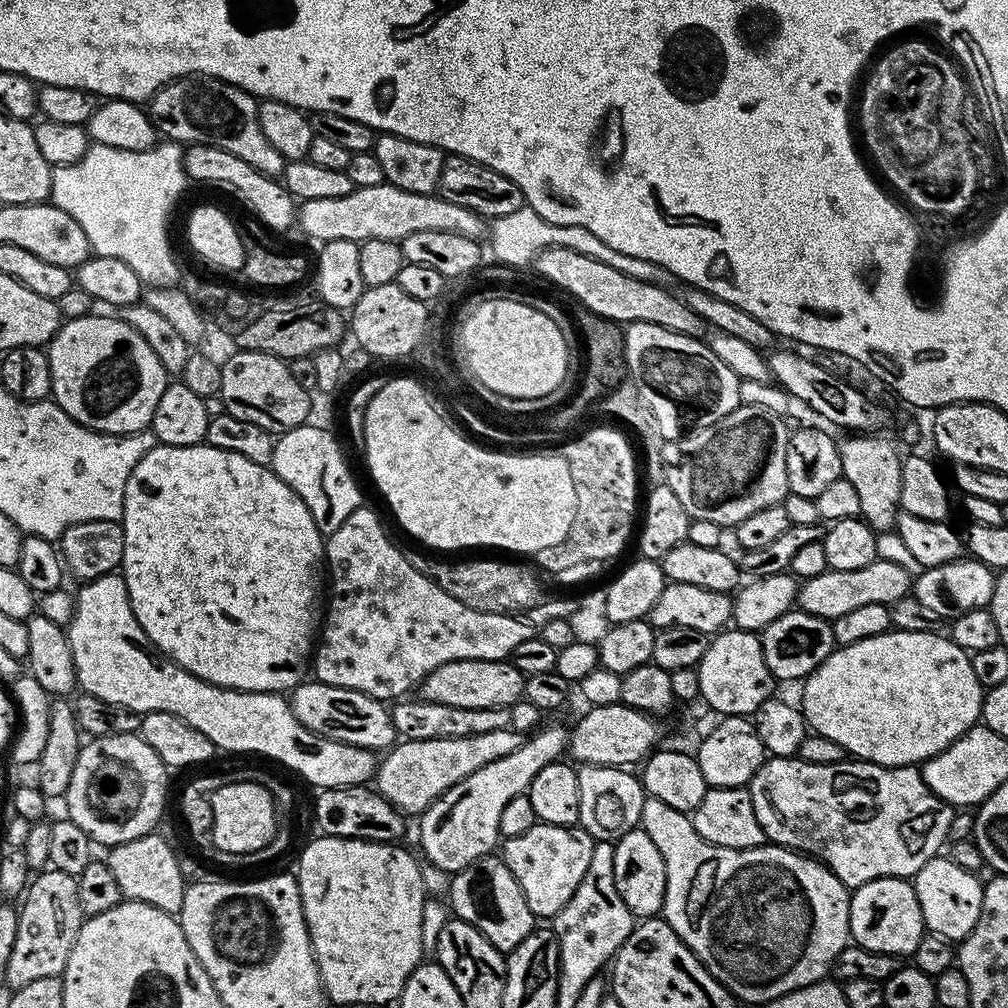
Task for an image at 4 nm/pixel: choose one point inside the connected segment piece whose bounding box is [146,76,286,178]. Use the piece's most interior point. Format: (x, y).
(193, 109)

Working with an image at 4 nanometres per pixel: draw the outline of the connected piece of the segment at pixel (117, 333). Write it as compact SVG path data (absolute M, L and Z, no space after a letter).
M89 314L61 323L46 351L52 379L51 399L70 418L95 432L125 436L145 431L170 383L170 373L158 362L146 338L126 321Z

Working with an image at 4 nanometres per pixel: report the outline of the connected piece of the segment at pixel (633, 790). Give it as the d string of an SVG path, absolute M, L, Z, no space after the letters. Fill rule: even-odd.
M580 764L578 768L579 827L585 828L592 839L611 840L622 838L630 830L640 827L642 806L646 799L639 775L624 766L614 764Z

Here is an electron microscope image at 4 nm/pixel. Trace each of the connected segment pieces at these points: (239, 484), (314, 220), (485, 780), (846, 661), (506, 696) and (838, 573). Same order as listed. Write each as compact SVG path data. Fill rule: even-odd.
M207 442L194 446L166 446L157 443L155 448L134 466L130 482L126 482L124 499L124 563L122 575L126 582L128 601L138 618L138 626L150 638L150 642L168 659L182 666L190 674L220 688L234 688L237 692L287 693L305 679L318 640L318 629L322 624L322 609L326 592L326 540L318 530L306 502L278 478L271 467L250 462L242 454L230 450L218 450Z
M393 184L355 188L346 198L314 198L305 200L298 208L298 228L321 245L335 240L362 241L370 238L386 238L399 242L406 234L418 230L446 230L450 234L462 234L471 240L480 240L486 232L485 217L466 210L454 202L446 202L439 194L427 196L414 194Z
M556 724L550 725L549 728L541 727L525 738L522 746L518 746L518 750L506 754L506 758L498 758L498 762L490 762L482 766L482 770L474 770L474 774L462 778L462 782L450 786L450 790L442 793L419 817L420 848L425 856L423 859L444 872L455 874L473 864L475 860L481 860L483 856L489 855L495 849L492 847L495 846L496 840L498 844L501 839L498 818L502 818L502 810L506 807L506 802L510 802L510 798L515 796L525 795L534 782L538 770L546 770L546 766L557 763L563 757L560 755L568 752L569 735L567 727L559 728Z
M889 630L831 652L805 679L802 711L815 735L838 742L849 757L887 768L906 768L923 765L976 725L981 719L985 691L974 674L971 655L951 643L947 635Z
M511 659L507 660L459 660L446 662L446 666L438 666L424 679L418 689L419 699L430 702L442 702L442 706L462 706L462 710L490 710L491 708L511 708L524 695L523 672L513 666Z
M875 560L870 566L862 566L862 570L834 570L818 574L814 578L803 581L797 589L799 611L809 612L823 620L837 620L842 614L861 606L871 604L887 604L889 606L903 596L909 595L914 583L913 573L907 572L898 562Z

